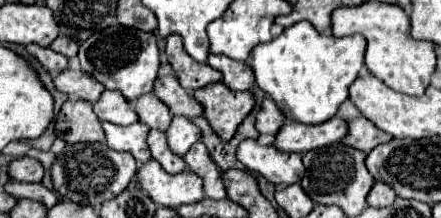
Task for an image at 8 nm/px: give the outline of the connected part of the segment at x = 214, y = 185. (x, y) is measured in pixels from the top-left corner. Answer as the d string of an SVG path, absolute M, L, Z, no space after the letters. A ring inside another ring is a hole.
M197 141L185 155L187 169L203 179L203 191L209 199L225 199L225 187L221 185L221 169L211 161L205 145Z

